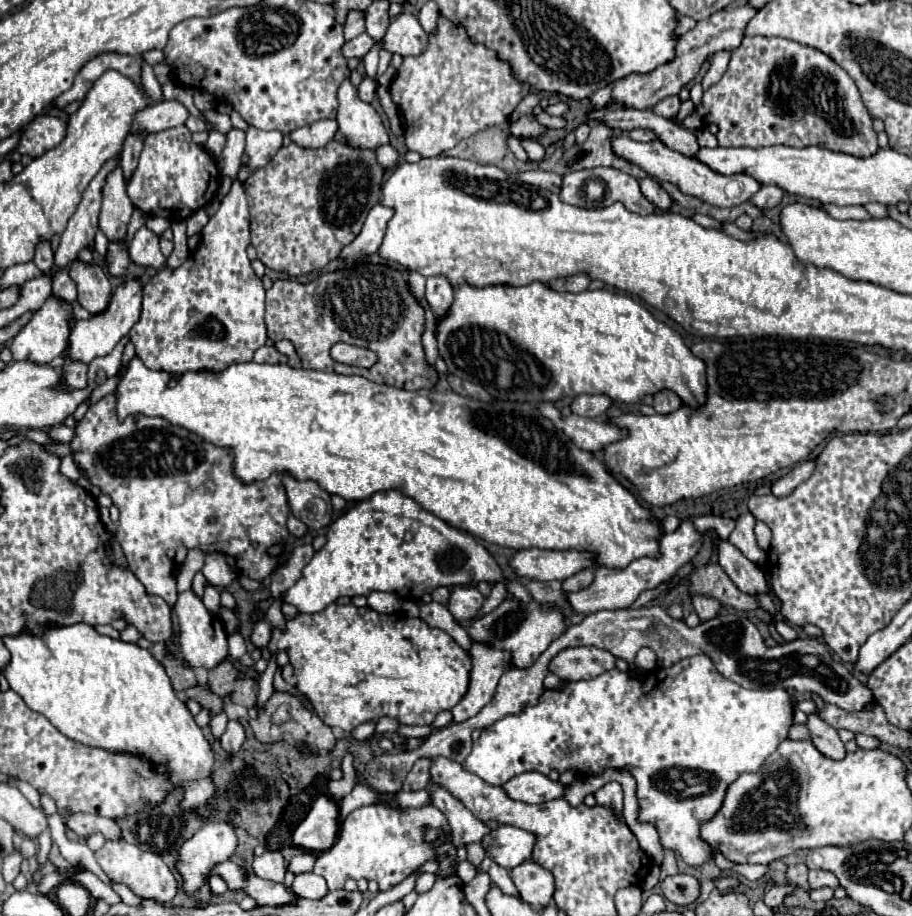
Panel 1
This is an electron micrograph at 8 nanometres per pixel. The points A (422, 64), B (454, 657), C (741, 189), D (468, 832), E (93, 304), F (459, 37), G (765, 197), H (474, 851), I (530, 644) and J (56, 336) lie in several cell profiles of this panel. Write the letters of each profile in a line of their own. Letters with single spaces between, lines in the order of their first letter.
A F
B
C
D
E
G
H
I
J

